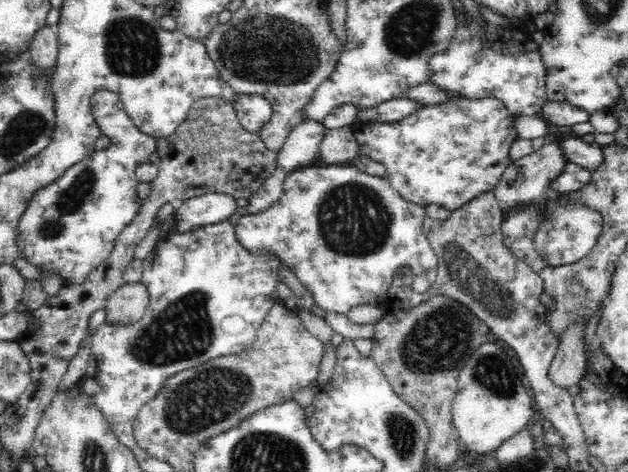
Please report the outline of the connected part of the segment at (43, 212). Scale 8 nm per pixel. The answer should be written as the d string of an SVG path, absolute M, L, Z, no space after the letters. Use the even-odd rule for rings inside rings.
M107 89L93 93L91 112L100 130L110 138L112 144L106 149L95 150L79 163L72 165L59 179L36 191L34 197L28 201L28 207L24 215L20 216L16 228L19 257L26 259L36 268L44 268L48 272L56 273L64 281L70 281L72 284L84 283L101 263L108 259L120 231L124 231L124 227L134 221L141 207L140 200L136 196L139 180L135 170L142 163L149 162L149 157L156 152L156 141L158 141L156 137L142 134L137 129L129 113L123 108L117 93Z

